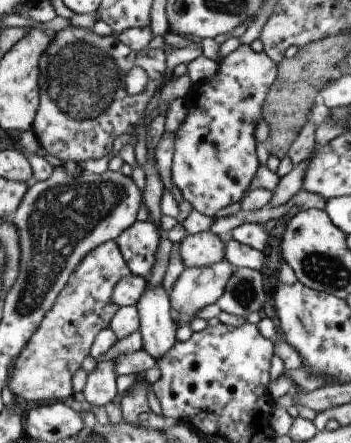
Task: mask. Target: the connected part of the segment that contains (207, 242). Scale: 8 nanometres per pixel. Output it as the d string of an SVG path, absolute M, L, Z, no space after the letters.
M210 231L186 234L178 242L184 268L210 267L224 259L224 239Z

